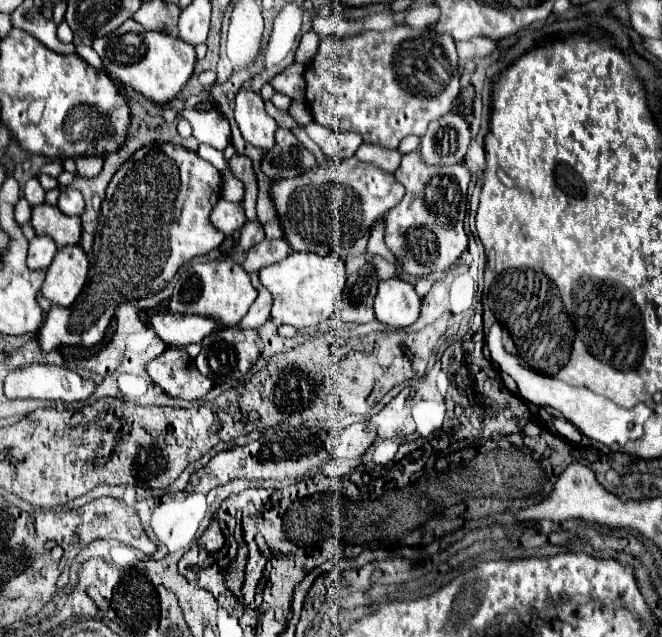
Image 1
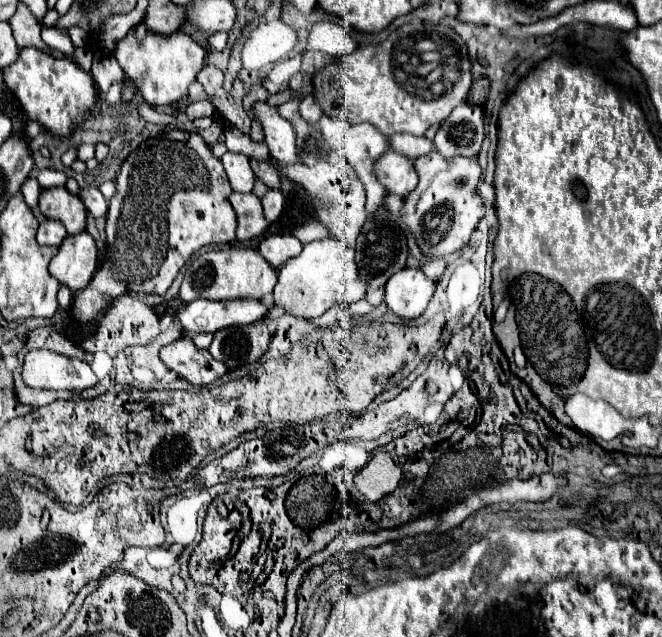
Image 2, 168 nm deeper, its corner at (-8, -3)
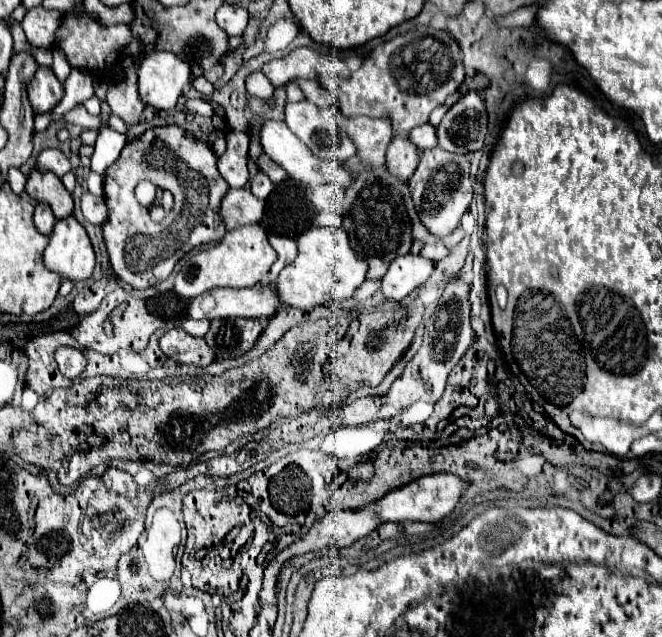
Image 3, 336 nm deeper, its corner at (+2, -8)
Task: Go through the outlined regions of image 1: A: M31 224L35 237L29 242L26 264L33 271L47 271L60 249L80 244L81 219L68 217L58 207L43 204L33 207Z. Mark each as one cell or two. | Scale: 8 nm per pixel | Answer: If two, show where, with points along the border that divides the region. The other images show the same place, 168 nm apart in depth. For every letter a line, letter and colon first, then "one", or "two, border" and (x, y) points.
A: two, border (36, 236), (48, 236), (58, 249)

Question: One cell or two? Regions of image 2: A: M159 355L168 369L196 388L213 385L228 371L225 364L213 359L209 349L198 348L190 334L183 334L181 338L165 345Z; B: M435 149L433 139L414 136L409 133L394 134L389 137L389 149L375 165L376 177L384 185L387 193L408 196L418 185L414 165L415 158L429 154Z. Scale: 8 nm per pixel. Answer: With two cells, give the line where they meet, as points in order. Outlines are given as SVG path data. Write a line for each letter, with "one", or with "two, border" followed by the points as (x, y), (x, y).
A: one
B: two, border (389, 149), (406, 155), (413, 160)

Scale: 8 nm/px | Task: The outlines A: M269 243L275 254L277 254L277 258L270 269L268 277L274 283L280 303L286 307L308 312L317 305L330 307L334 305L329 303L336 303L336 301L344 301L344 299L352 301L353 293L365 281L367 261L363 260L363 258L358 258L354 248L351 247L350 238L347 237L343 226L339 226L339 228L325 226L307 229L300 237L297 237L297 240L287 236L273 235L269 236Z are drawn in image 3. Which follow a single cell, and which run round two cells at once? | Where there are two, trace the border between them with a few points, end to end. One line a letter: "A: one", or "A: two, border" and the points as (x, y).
A: two, border (297, 240), (294, 260), (277, 275), (274, 282)

